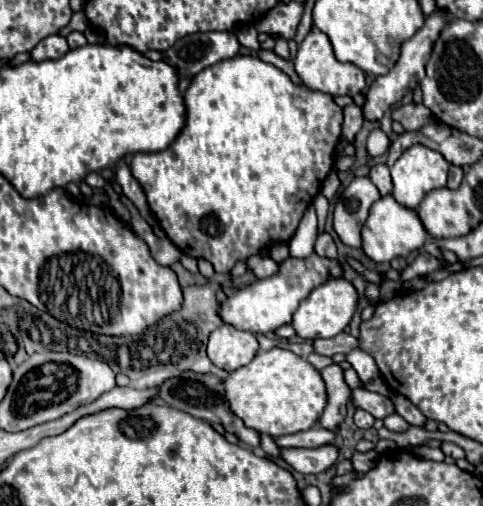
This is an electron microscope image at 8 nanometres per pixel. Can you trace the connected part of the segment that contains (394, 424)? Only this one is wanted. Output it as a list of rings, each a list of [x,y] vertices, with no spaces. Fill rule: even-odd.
[[[390,414],[388,418],[384,418],[384,426],[392,432],[406,432],[410,428],[410,424],[404,422],[404,418],[400,418],[398,414]]]

